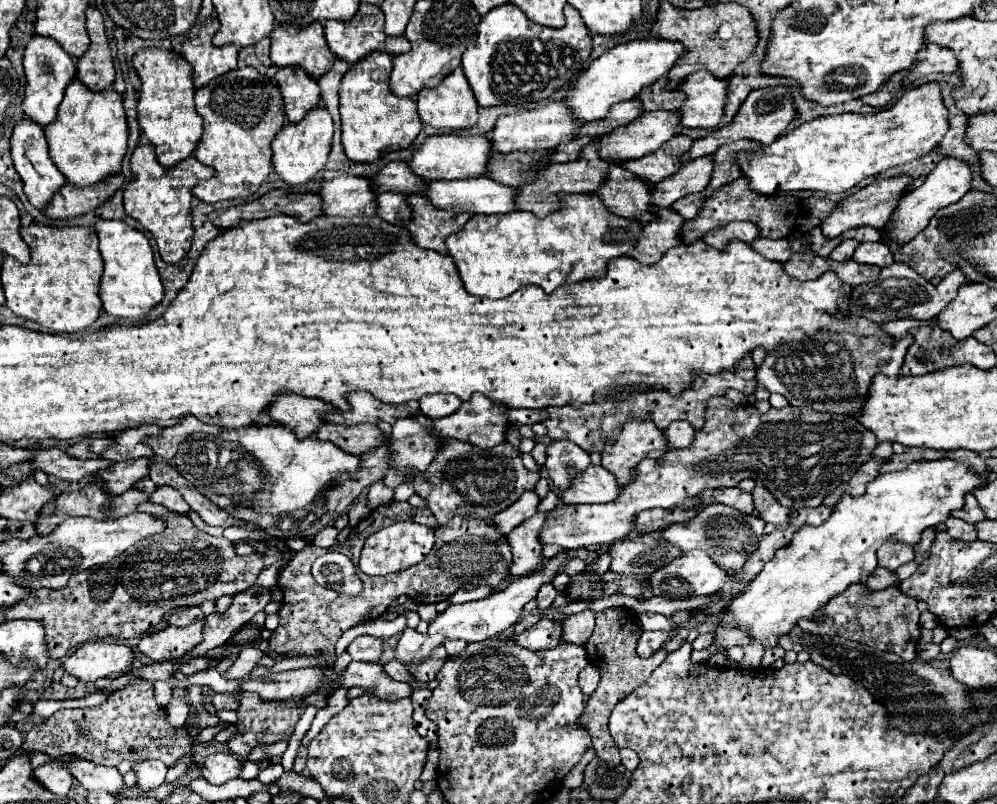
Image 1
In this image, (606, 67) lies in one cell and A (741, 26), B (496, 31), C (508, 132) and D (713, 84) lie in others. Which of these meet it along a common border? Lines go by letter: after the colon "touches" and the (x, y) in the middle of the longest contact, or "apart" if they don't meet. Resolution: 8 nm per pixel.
A: touches (672, 40)
B: touches (577, 78)
C: touches (571, 113)
D: apart

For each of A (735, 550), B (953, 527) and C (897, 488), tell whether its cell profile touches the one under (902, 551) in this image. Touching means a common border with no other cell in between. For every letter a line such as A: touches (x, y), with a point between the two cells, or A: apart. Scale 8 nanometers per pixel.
A: apart
B: apart
C: touches (894, 542)

